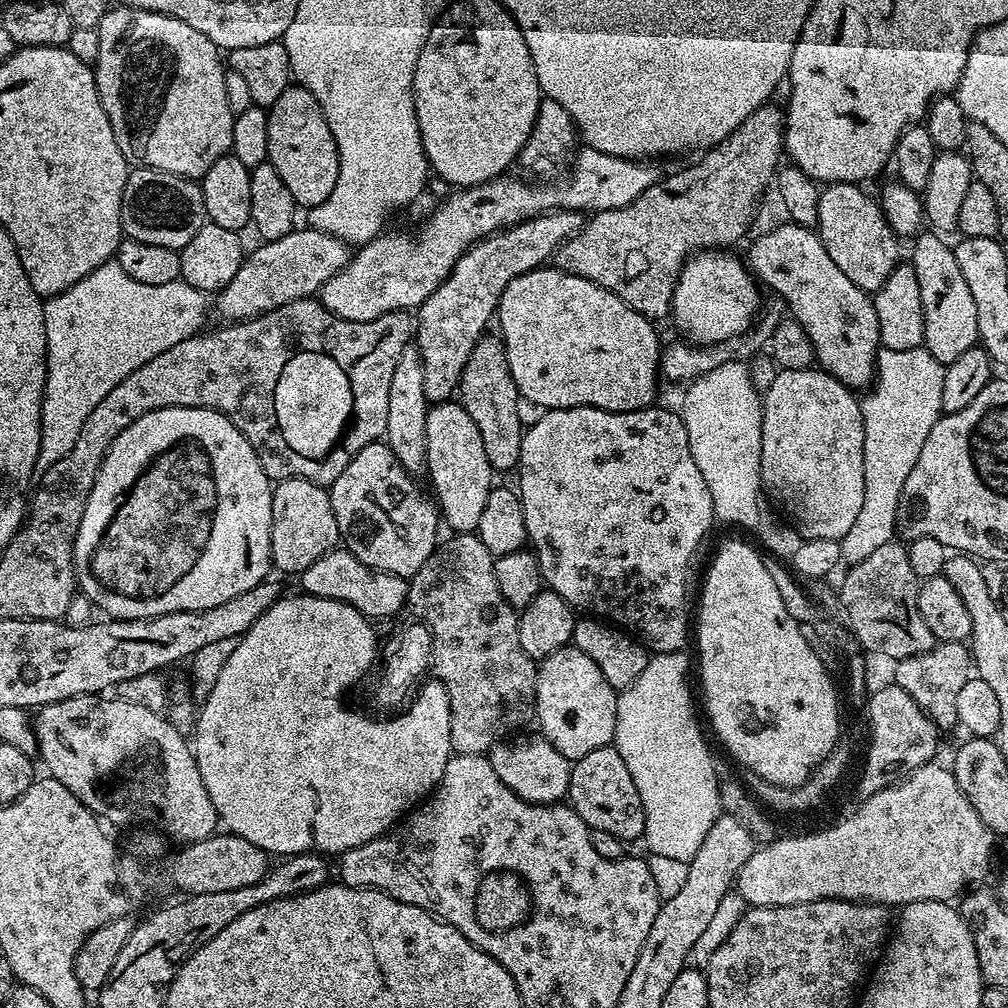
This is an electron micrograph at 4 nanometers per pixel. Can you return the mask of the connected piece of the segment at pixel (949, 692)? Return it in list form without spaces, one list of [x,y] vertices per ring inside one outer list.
[[[958,640],[933,643],[932,648],[922,654],[914,654],[910,658],[895,661],[894,668],[895,684],[906,690],[906,694],[910,694],[920,708],[941,725],[953,723],[958,693],[961,692],[962,686],[966,686],[974,672],[972,654],[967,643]]]

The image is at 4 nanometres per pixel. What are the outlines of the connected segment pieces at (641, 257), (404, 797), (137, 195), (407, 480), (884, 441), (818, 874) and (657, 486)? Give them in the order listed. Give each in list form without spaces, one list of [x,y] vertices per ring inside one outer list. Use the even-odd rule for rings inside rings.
[[[776,102],[763,104],[734,134],[730,134],[721,144],[707,149],[693,164],[680,168],[657,180],[650,190],[646,190],[630,206],[618,210],[602,210],[589,215],[583,230],[561,246],[554,257],[555,267],[561,272],[586,278],[606,290],[610,290],[626,306],[630,306],[647,320],[659,322],[672,310],[672,295],[676,289],[676,279],[684,269],[688,257],[705,250],[724,250],[728,244],[736,244],[748,232],[752,219],[756,216],[756,203],[760,195],[773,183],[781,167],[784,152],[785,109]]]
[[[300,594],[294,604],[293,598],[287,596],[277,600],[274,606],[270,606],[270,610],[266,610],[266,614],[262,614],[262,618],[256,620],[249,632],[239,637],[237,649],[222,667],[209,696],[199,705],[194,725],[194,736],[200,739],[194,744],[194,751],[200,761],[198,774],[202,774],[202,782],[208,788],[210,802],[216,804],[219,823],[223,827],[225,824],[228,827],[225,829],[230,830],[231,835],[246,838],[246,842],[254,842],[263,852],[277,852],[277,857],[280,858],[297,856],[300,852],[339,854],[383,836],[401,817],[411,813],[440,783],[448,757],[453,755],[450,742],[450,698],[446,686],[439,682],[431,682],[424,688],[420,679],[425,678],[426,672],[406,668],[408,656],[388,656],[384,651],[378,650],[376,632],[372,629],[373,621],[358,610],[337,600],[307,594]],[[391,680],[392,689],[380,696],[379,688]]]
[[[136,166],[129,171],[120,207],[120,227],[127,239],[179,250],[205,222],[204,195],[195,179],[159,172],[157,168]]]
[[[387,443],[368,444],[338,474],[338,478],[330,486],[334,518],[338,518],[338,530],[343,547],[358,558],[366,566],[379,572],[411,578],[437,551],[436,520],[441,519],[440,509],[427,491],[423,492],[415,484],[413,477],[402,466],[402,462],[389,450]]]
[[[881,347],[876,353],[876,370],[874,383],[868,397],[863,397],[860,409],[864,419],[864,477],[866,478],[866,494],[862,498],[862,511],[854,521],[854,526],[840,540],[840,559],[851,566],[870,558],[878,546],[893,543],[897,535],[896,519],[898,506],[902,498],[902,488],[906,486],[906,478],[914,470],[914,464],[922,454],[922,446],[926,446],[926,438],[930,430],[934,430],[934,422],[938,422],[944,412],[942,406],[942,382],[945,365],[934,358],[927,348],[914,350],[890,350]]]
[[[940,762],[923,764],[921,768],[914,770],[909,776],[905,776],[903,780],[898,780],[888,788],[878,790],[872,796],[865,796],[859,802],[861,804],[857,806],[856,812],[850,813],[845,820],[840,820],[837,824],[832,824],[829,828],[822,829],[821,832],[808,832],[805,836],[783,837],[781,835],[779,838],[774,839],[773,842],[757,847],[750,859],[742,866],[740,873],[737,874],[734,885],[735,891],[740,893],[740,897],[744,899],[745,905],[754,908],[777,908],[778,906],[794,906],[795,904],[818,902],[819,900],[858,900],[869,904],[882,904],[885,906],[893,906],[892,904],[903,906],[905,904],[913,904],[914,902],[926,902],[927,900],[952,902],[969,887],[969,885],[967,886],[968,863],[976,864],[991,848],[993,851],[993,833],[989,832],[986,825],[982,822],[982,818],[978,818],[978,810],[974,810],[974,806],[970,806],[966,794],[962,794],[962,790],[954,778],[951,767],[944,765],[943,768]]]
[[[656,407],[639,408],[633,412],[607,412],[601,408],[549,408],[541,411],[540,417],[524,428],[522,454],[518,465],[518,495],[528,531],[527,543],[540,563],[541,581],[560,595],[577,613],[599,618],[631,634],[652,654],[681,651],[685,647],[684,643],[690,640],[688,567],[691,566],[692,555],[699,550],[704,535],[714,525],[710,490],[706,490],[706,481],[694,462],[694,454],[690,454],[690,438],[686,434],[684,421],[670,409]]]

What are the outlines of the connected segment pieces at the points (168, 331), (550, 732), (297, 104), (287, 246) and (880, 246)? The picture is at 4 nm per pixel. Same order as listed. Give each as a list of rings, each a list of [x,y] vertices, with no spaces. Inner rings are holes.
[[[115,262],[98,266],[86,278],[82,278],[74,286],[56,296],[47,297],[44,306],[44,325],[46,326],[46,346],[48,347],[48,377],[44,383],[44,397],[40,407],[40,453],[36,459],[36,467],[47,470],[54,466],[70,450],[74,450],[74,442],[78,442],[78,434],[82,430],[82,422],[126,378],[126,374],[134,374],[138,366],[150,362],[150,358],[158,358],[162,350],[170,350],[170,346],[178,346],[186,338],[197,335],[205,327],[204,315],[210,312],[209,293],[190,286],[179,279],[174,282],[162,282],[162,286],[146,286],[146,282],[134,282],[126,270]]]
[[[574,646],[554,650],[539,661],[536,673],[534,716],[540,719],[539,731],[569,762],[582,759],[590,750],[609,747],[616,739],[617,695],[594,658],[586,658]]]
[[[290,86],[282,90],[278,102],[274,102],[267,113],[267,163],[278,170],[282,182],[286,182],[294,202],[301,209],[307,210],[326,202],[338,182],[340,155],[318,98],[314,98],[310,90]]]
[[[311,226],[297,227],[290,234],[286,234],[277,240],[269,240],[260,249],[245,255],[238,274],[234,274],[231,282],[225,288],[220,289],[215,297],[215,311],[216,308],[220,311],[221,321],[224,322],[254,320],[257,316],[266,314],[278,306],[286,306],[286,302],[315,297],[323,284],[330,282],[330,278],[334,278],[334,274],[338,274],[348,265],[349,259],[350,248],[343,240],[334,238],[325,232],[320,232]]]
[[[859,184],[827,185],[820,194],[816,228],[821,242],[826,246],[826,254],[834,258],[834,266],[838,266],[838,270],[842,270],[842,274],[846,274],[846,278],[850,278],[854,286],[858,286],[864,292],[874,294],[882,286],[882,282],[890,278],[896,265],[901,263],[902,256],[900,256],[900,244],[896,241],[899,240],[897,232],[890,226],[879,203],[873,197],[871,200],[863,192],[864,190]]]

